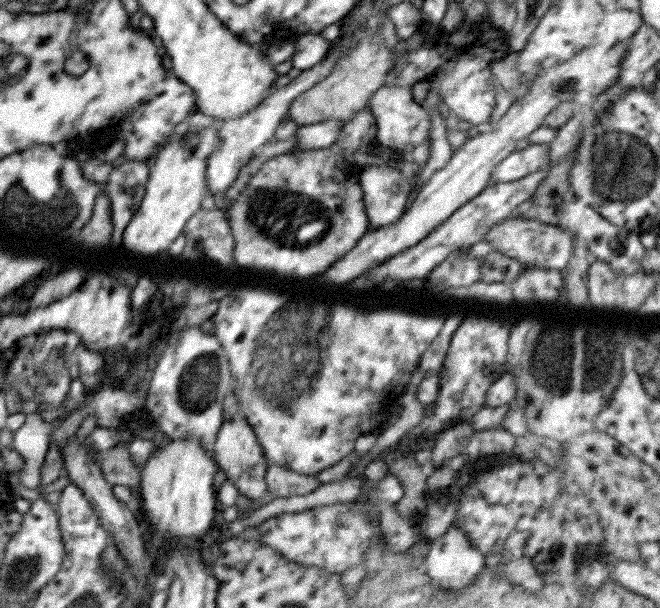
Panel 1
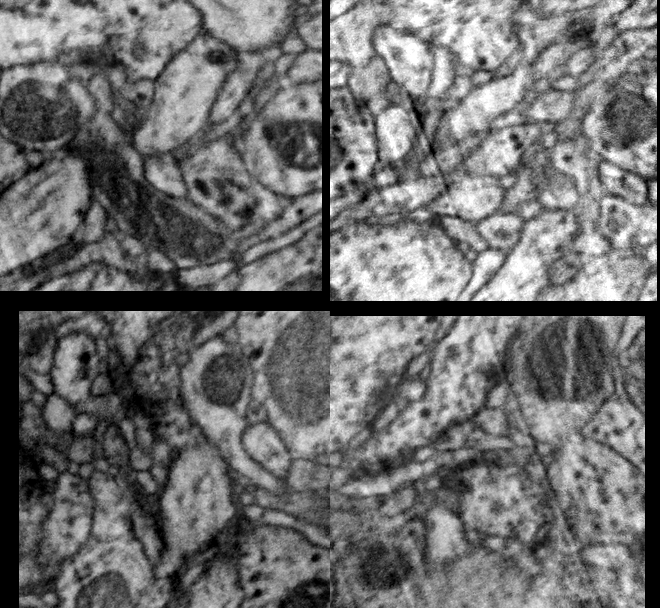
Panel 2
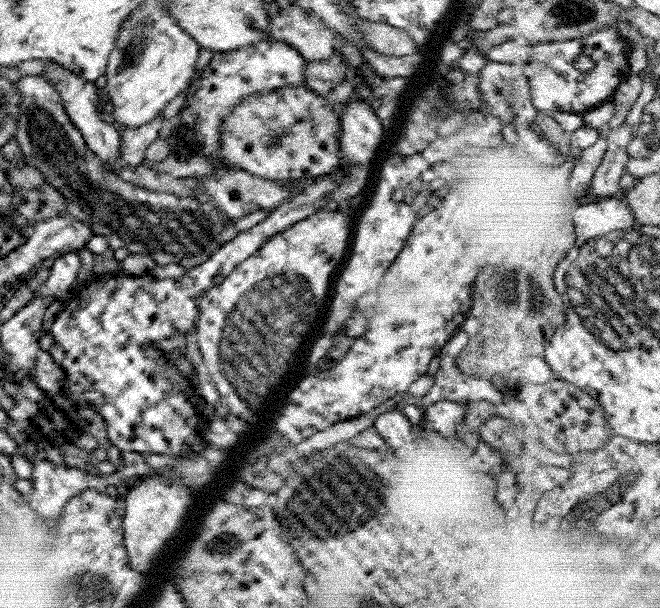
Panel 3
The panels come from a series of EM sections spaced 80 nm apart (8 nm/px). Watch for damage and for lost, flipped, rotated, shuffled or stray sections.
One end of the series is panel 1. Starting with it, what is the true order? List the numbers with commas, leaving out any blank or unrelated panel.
1, 2, 3

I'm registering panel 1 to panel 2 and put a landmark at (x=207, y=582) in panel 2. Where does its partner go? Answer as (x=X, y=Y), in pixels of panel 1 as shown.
(x=183, y=601)

